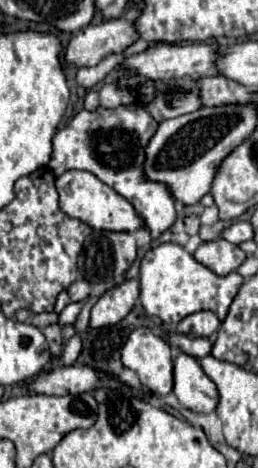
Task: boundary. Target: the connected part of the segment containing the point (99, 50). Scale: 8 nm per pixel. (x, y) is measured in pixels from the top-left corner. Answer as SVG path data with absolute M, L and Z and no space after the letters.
M126 18L90 24L72 36L64 60L74 68L90 68L112 54L122 54L138 38L136 24Z

